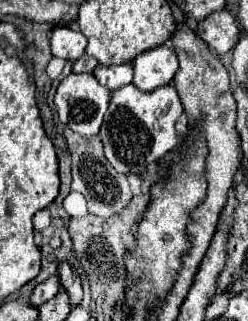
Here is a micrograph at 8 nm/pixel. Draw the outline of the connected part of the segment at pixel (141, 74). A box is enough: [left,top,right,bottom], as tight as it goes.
[133,44,179,92]

